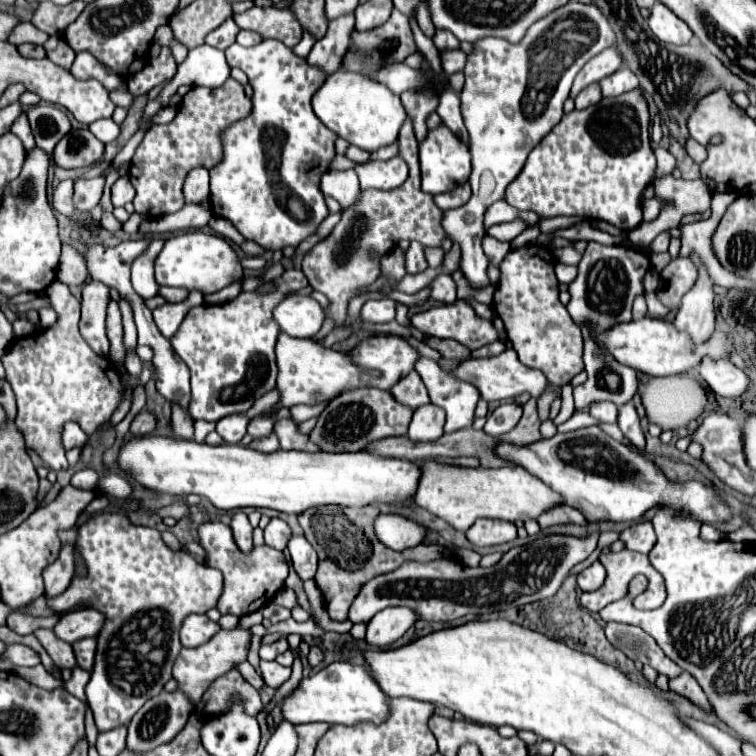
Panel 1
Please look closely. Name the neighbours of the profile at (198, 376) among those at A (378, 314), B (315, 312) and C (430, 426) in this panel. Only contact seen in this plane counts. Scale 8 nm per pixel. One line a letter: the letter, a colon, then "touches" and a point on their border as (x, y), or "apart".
A: apart
B: touches (274, 309)
C: apart

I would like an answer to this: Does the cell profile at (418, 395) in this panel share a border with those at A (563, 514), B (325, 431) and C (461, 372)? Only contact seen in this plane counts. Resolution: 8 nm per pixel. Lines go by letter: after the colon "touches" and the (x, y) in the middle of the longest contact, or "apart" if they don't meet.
A: apart
B: touches (400, 402)
C: apart

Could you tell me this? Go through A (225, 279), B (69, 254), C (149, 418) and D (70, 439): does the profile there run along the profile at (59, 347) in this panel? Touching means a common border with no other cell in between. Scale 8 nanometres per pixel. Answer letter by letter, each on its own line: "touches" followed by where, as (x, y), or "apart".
A: apart
B: touches (66, 284)
C: apart
D: touches (61, 430)

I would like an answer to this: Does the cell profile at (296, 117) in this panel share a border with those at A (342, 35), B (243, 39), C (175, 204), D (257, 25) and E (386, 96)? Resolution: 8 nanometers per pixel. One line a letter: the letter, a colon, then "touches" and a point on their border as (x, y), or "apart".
A: touches (316, 65)
B: touches (247, 46)
C: touches (224, 129)
D: touches (278, 40)
E: touches (316, 114)

